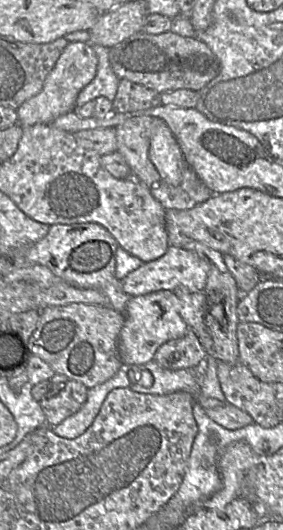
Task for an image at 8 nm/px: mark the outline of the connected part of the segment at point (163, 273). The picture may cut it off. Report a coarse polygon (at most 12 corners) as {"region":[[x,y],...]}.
{"region":[[169,246],[123,280],[131,297],[204,291],[210,266]]}

